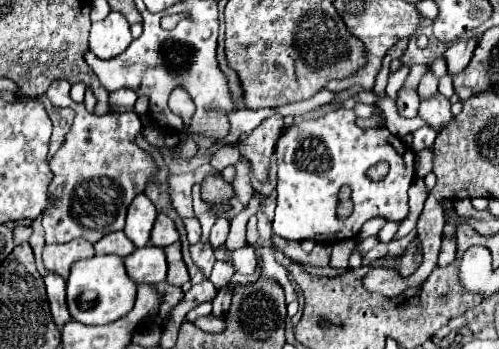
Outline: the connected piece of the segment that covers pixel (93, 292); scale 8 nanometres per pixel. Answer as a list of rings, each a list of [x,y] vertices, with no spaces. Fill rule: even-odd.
[[[92,256],[86,260],[78,260],[72,266],[70,278],[66,280],[66,300],[68,310],[76,322],[82,324],[110,324],[118,318],[126,316],[136,298],[136,282],[128,278],[124,268],[124,258],[120,256]]]

